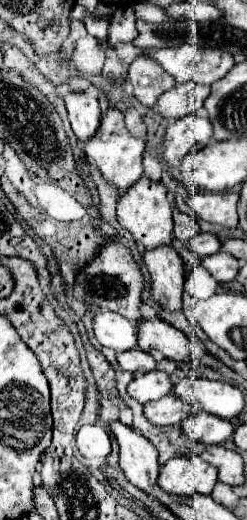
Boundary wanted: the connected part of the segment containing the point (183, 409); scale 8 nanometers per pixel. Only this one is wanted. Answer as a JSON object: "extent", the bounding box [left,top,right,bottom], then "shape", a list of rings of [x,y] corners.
{"extent":[144,394,198,426],"shape":[[[174,394],[144,404],[144,416],[154,426],[180,426],[188,416],[198,412],[196,404],[186,404]]]}

